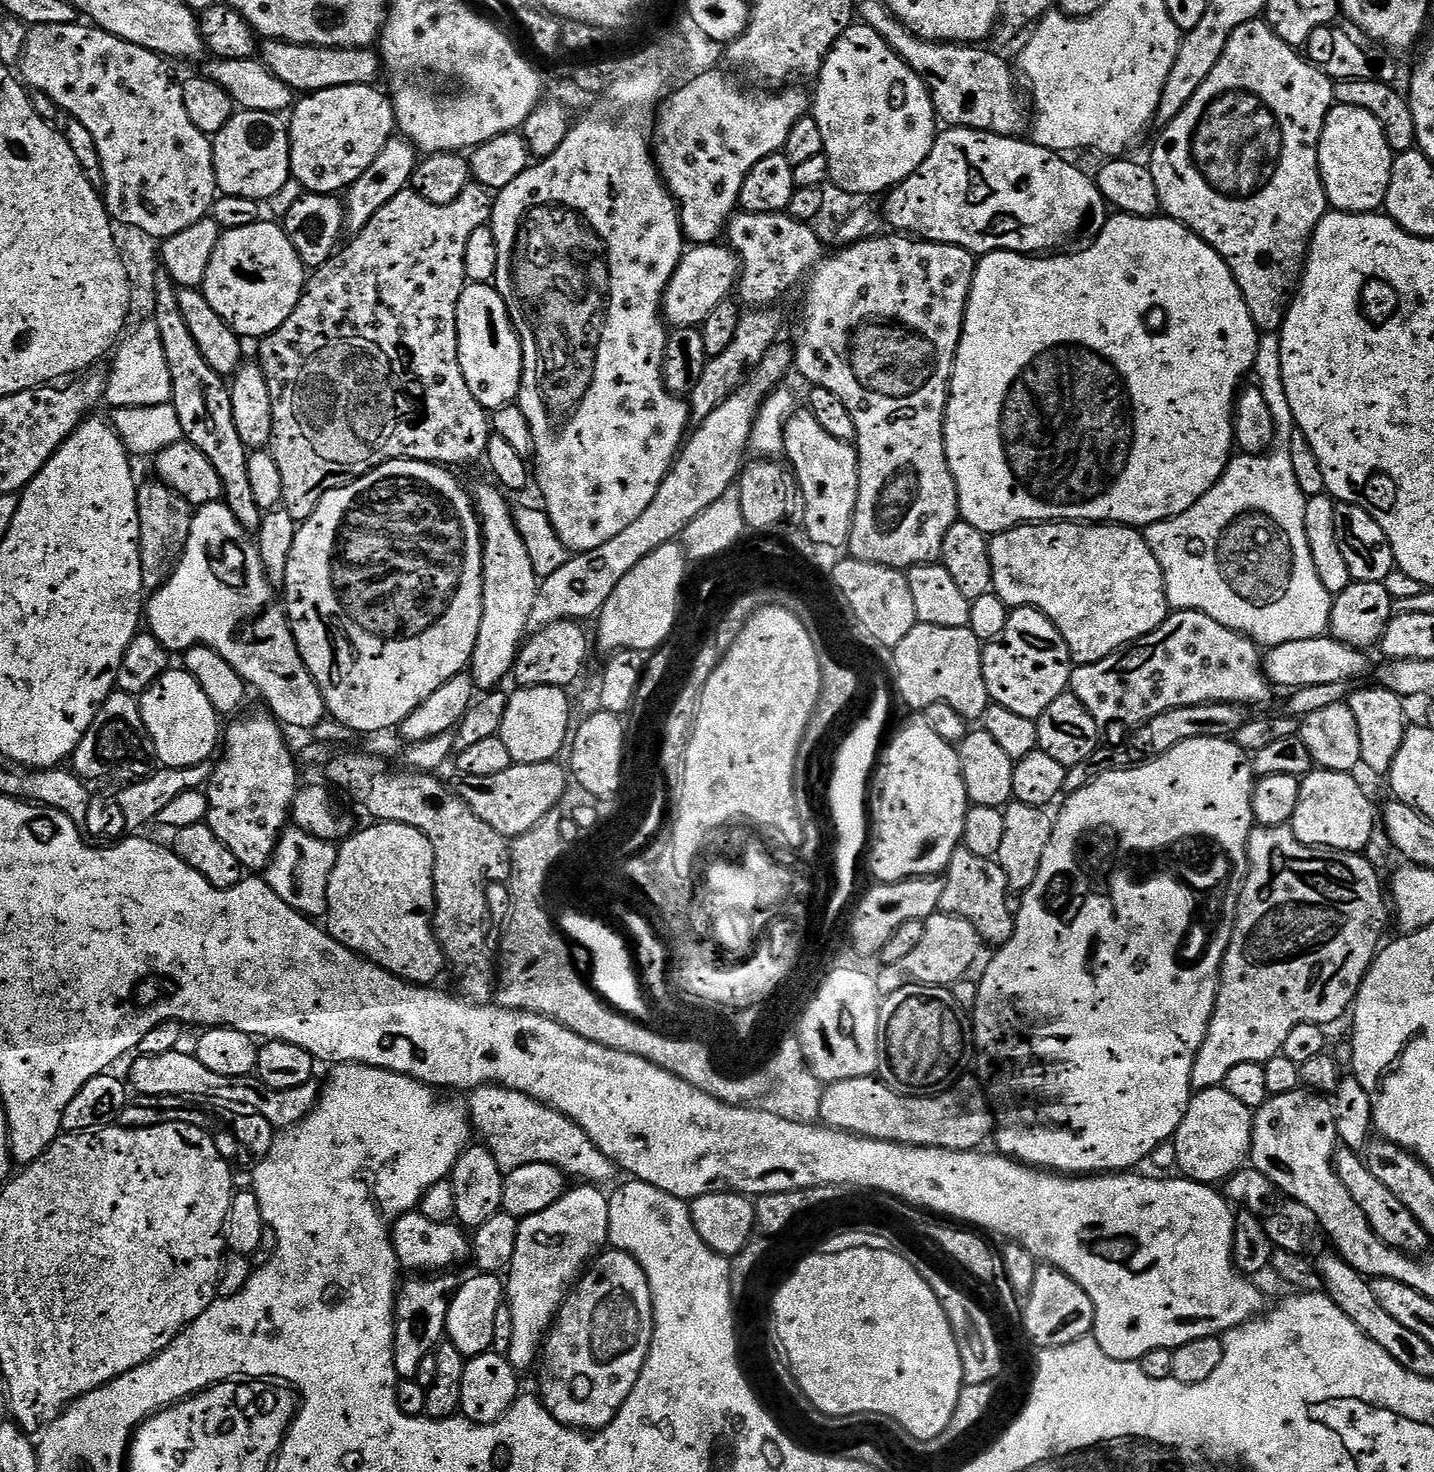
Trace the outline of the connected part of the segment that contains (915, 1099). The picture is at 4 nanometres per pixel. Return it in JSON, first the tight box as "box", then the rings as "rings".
{"box":[820,1076,994,1152],"rings":[[[876,1076],[829,1083],[821,1102],[820,1120],[839,1132],[853,1132],[875,1140],[970,1152],[989,1143],[994,1132],[994,1108],[976,1080],[962,1078],[941,1096],[903,1096]]]}

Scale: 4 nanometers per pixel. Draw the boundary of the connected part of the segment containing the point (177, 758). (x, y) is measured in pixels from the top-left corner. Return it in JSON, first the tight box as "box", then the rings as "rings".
{"box":[139,670,222,768],"rings":[[[169,670],[164,672],[139,697],[142,722],[146,722],[147,739],[152,739],[152,748],[156,751],[159,762],[165,768],[188,768],[209,762],[217,755],[218,745],[222,740],[221,717],[210,706],[210,698],[206,698],[206,690],[198,686],[198,682],[188,672]]]}

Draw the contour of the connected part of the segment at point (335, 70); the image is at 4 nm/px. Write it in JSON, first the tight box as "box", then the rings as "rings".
{"box":[258,39,382,94],"rings":[[[265,39],[258,48],[259,59],[286,86],[296,94],[330,90],[338,86],[375,85],[382,76],[379,51],[366,48],[319,48],[313,44],[295,44],[289,40]]]}

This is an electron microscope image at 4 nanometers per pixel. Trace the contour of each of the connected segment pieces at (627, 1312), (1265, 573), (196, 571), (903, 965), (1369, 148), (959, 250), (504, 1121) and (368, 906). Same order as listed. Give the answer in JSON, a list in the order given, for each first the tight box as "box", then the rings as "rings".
[{"box":[538,1251,652,1428],"rings":[[[601,1251],[573,1287],[542,1345],[538,1396],[544,1401],[545,1410],[567,1428],[605,1428],[612,1423],[626,1398],[630,1398],[651,1345],[652,1295],[644,1268],[629,1252]]]},{"box":[1143,446,1334,648],"rings":[[[1284,446],[1279,448],[1263,454],[1233,455],[1232,459],[1228,461],[1228,468],[1222,479],[1205,496],[1198,498],[1198,502],[1194,502],[1194,506],[1190,506],[1190,510],[1169,520],[1150,524],[1143,529],[1144,541],[1150,546],[1154,558],[1158,558],[1158,566],[1162,566],[1169,609],[1204,612],[1210,618],[1214,618],[1214,622],[1222,622],[1222,626],[1240,632],[1256,641],[1257,645],[1268,648],[1276,648],[1282,642],[1298,642],[1306,638],[1325,635],[1329,631],[1334,599],[1333,593],[1328,592],[1326,586],[1322,586],[1322,578],[1318,578],[1318,570],[1314,570],[1314,558],[1310,558],[1310,542],[1306,542],[1308,497],[1302,494],[1302,490],[1298,486],[1298,478],[1294,478],[1294,462],[1290,462],[1288,448]]]},{"box":[146,502,326,728],"rings":[[[217,502],[215,504],[202,504],[195,509],[192,517],[192,525],[190,526],[190,538],[186,538],[186,546],[184,553],[180,555],[180,561],[176,564],[176,568],[172,571],[172,577],[151,593],[150,599],[146,604],[146,628],[152,635],[158,638],[158,642],[162,642],[162,646],[167,648],[169,653],[183,654],[190,648],[213,648],[215,652],[219,652],[220,657],[229,664],[229,666],[239,674],[241,680],[249,689],[257,688],[260,696],[265,700],[267,711],[280,721],[281,725],[292,728],[316,728],[323,720],[326,720],[326,709],[324,699],[320,693],[320,688],[316,684],[316,679],[310,674],[310,670],[306,666],[306,662],[302,658],[302,654],[296,645],[296,639],[292,633],[292,625],[288,622],[288,614],[285,605],[282,603],[281,597],[278,595],[277,589],[268,581],[266,570],[262,566],[262,558],[260,551],[256,545],[253,533],[249,529],[243,528],[238,522],[238,518],[234,518],[234,514],[230,514],[227,504]]]},{"box":[875,912,982,997],"rings":[[[936,912],[927,921],[928,929],[926,938],[922,943],[909,954],[902,958],[902,962],[884,964],[881,972],[875,973],[876,985],[881,997],[894,994],[900,988],[908,984],[922,984],[925,986],[955,986],[969,975],[968,971],[976,964],[980,956],[982,941],[978,930],[966,922],[961,916],[951,916],[945,912]]]},{"box":[1318,104,1394,212],"rings":[[[1336,104],[1328,112],[1328,117],[1322,130],[1322,138],[1318,146],[1318,162],[1320,163],[1320,177],[1328,195],[1328,203],[1337,212],[1376,212],[1383,209],[1386,190],[1390,186],[1392,177],[1392,162],[1394,153],[1386,142],[1386,134],[1374,118],[1366,110],[1358,110],[1358,106]]]},{"box":[726,210,977,570],"rings":[[[743,210],[737,211],[728,221],[726,240],[732,251],[740,258],[742,271],[738,281],[738,296],[739,292],[741,296],[739,299],[748,306],[775,305],[776,299],[783,292],[790,291],[809,271],[808,285],[804,288],[804,325],[800,328],[800,341],[794,344],[794,368],[809,380],[809,385],[838,394],[838,398],[842,398],[843,404],[846,405],[846,410],[850,410],[850,418],[854,418],[856,431],[854,447],[856,456],[860,459],[860,469],[858,470],[858,506],[854,510],[854,522],[847,551],[851,559],[865,560],[901,570],[910,569],[915,564],[937,563],[942,550],[942,538],[946,538],[946,530],[950,530],[950,526],[956,524],[960,515],[958,490],[954,482],[954,474],[950,470],[950,462],[946,458],[944,415],[948,409],[948,387],[952,384],[952,369],[956,367],[956,351],[962,338],[964,315],[974,282],[977,257],[962,246],[935,244],[932,240],[921,240],[908,234],[869,236],[848,247],[841,247],[836,252],[837,256],[828,257],[824,256],[824,244],[816,237],[814,229],[812,224],[798,222],[793,216],[783,212],[754,214]]]},{"box":[466,1084,618,1186],"rings":[[[486,1084],[471,1093],[472,1101],[466,1107],[470,1113],[470,1123],[475,1135],[482,1139],[483,1147],[494,1154],[494,1162],[498,1162],[501,1172],[507,1174],[518,1170],[518,1166],[531,1164],[549,1164],[560,1168],[565,1177],[577,1176],[577,1181],[591,1182],[596,1186],[604,1183],[618,1172],[615,1164],[578,1126],[563,1112],[554,1110],[535,1100],[532,1096],[510,1090],[499,1084]]]},{"box":[326,822,446,986],"rings":[[[372,822],[369,828],[353,831],[347,840],[339,845],[334,862],[334,870],[330,874],[328,883],[328,910],[326,913],[326,931],[333,936],[339,944],[346,946],[350,951],[359,954],[365,960],[371,960],[379,968],[385,968],[387,972],[393,972],[401,980],[408,981],[409,984],[421,986],[432,986],[437,983],[436,979],[443,974],[446,969],[444,951],[436,941],[434,931],[434,913],[436,910],[436,879],[434,878],[434,846],[430,846],[430,838],[422,834],[414,826],[405,824],[394,824],[391,822]]]}]

